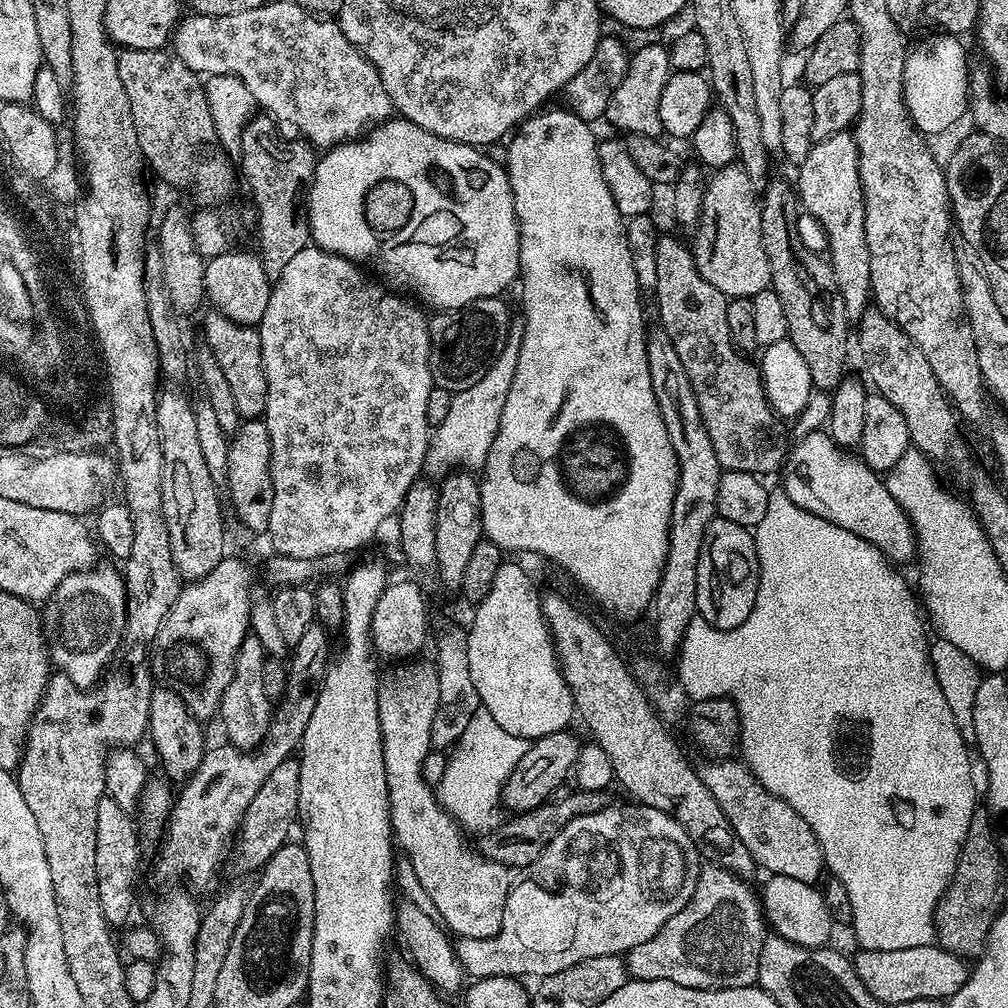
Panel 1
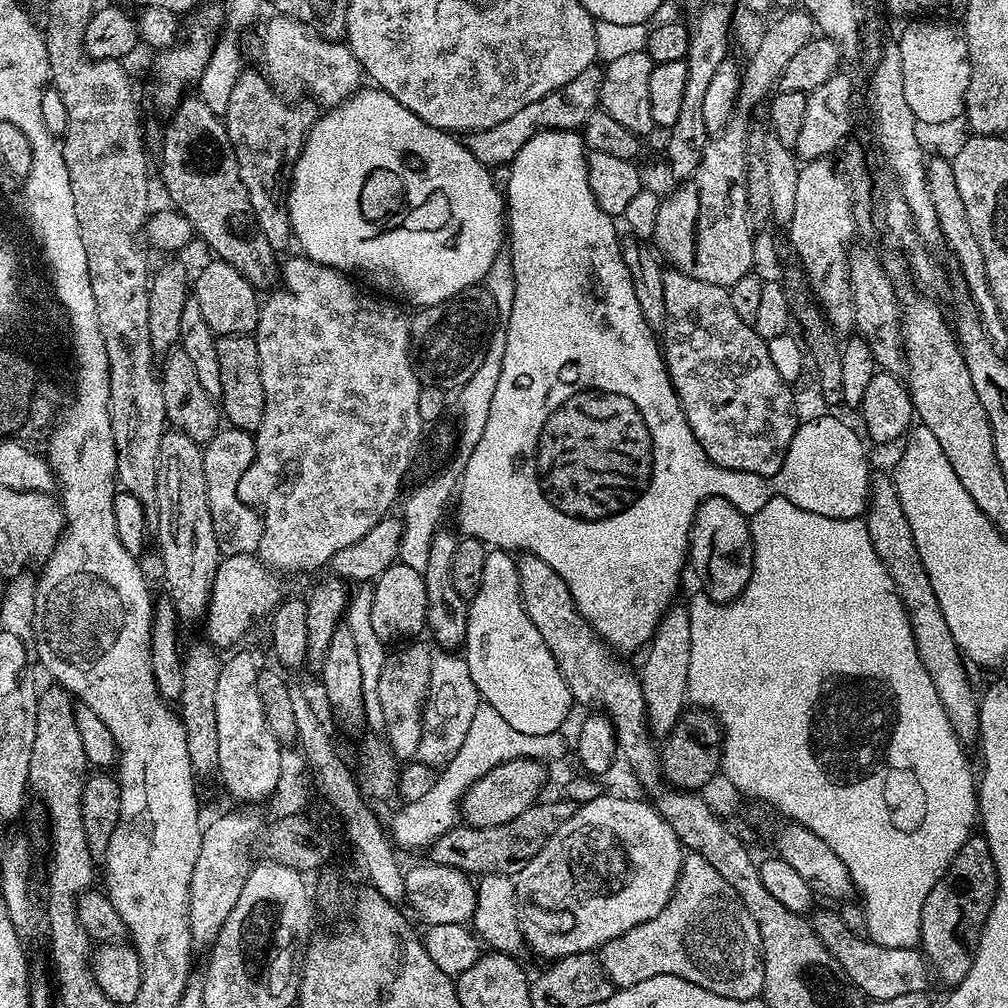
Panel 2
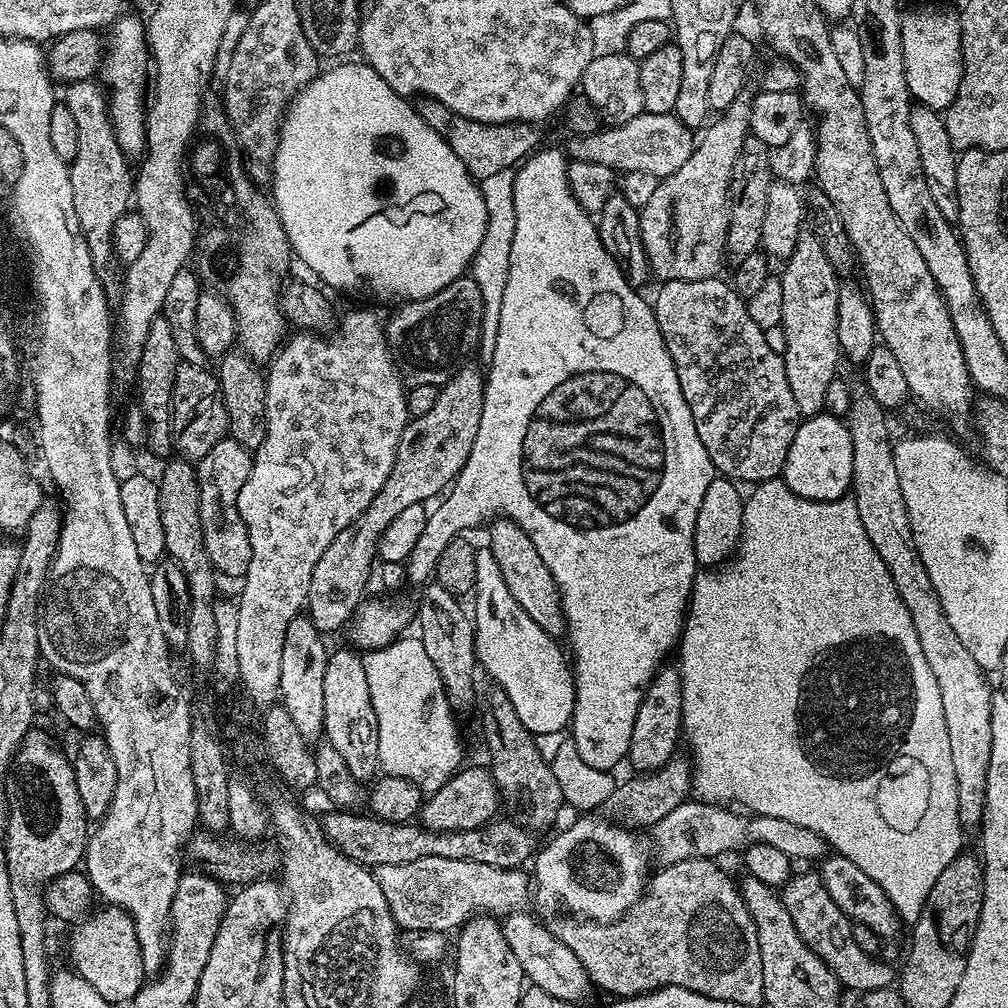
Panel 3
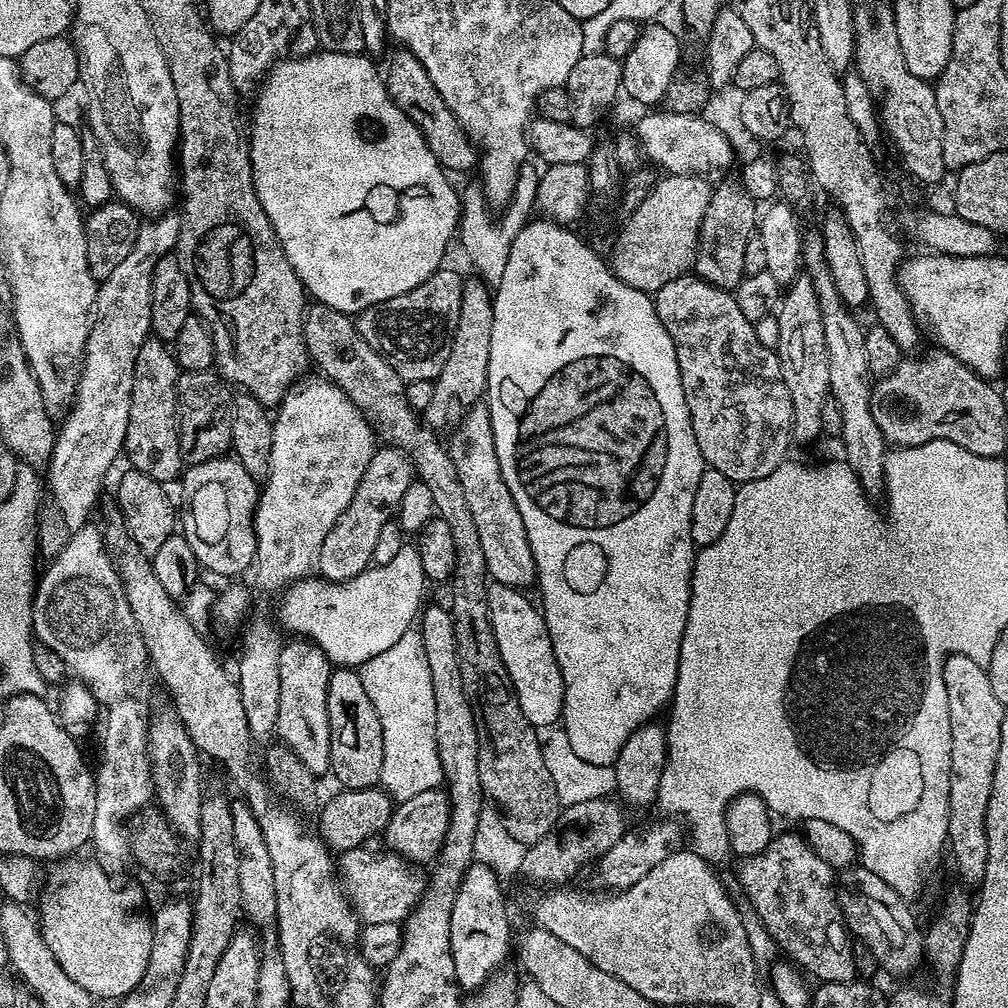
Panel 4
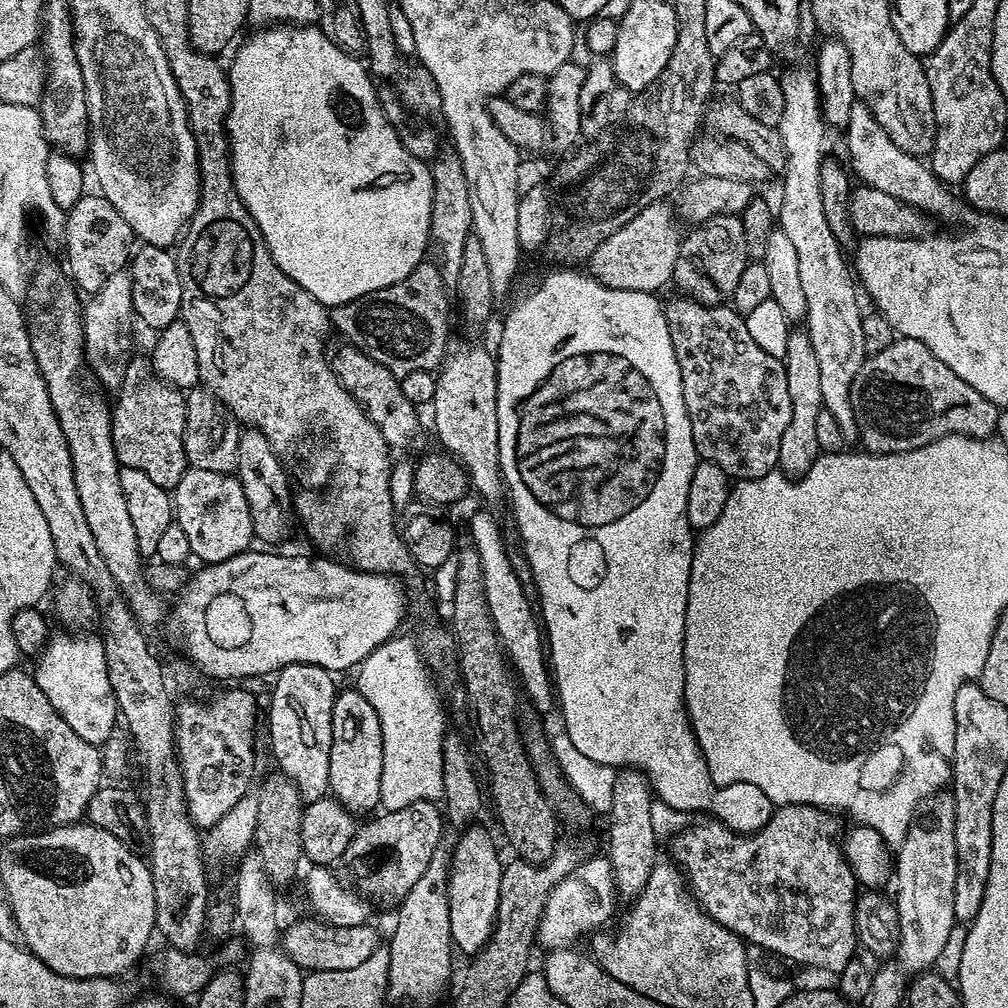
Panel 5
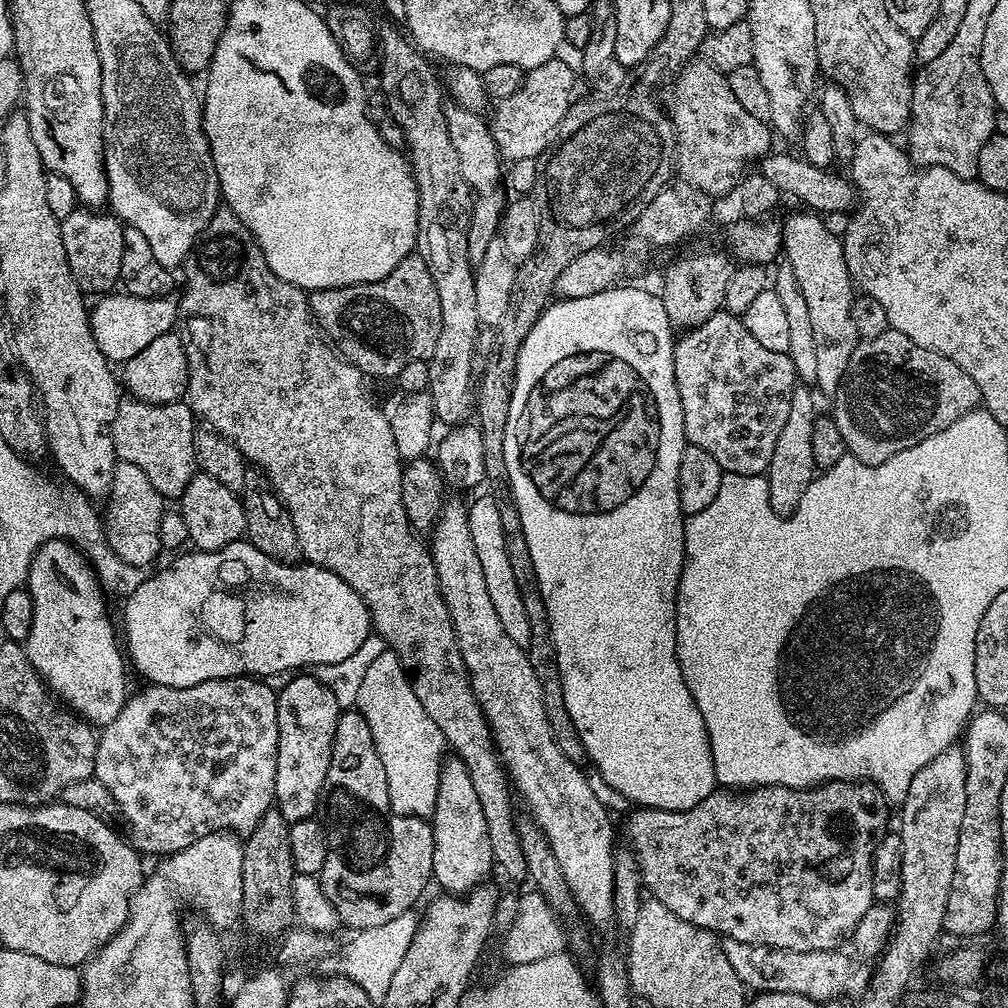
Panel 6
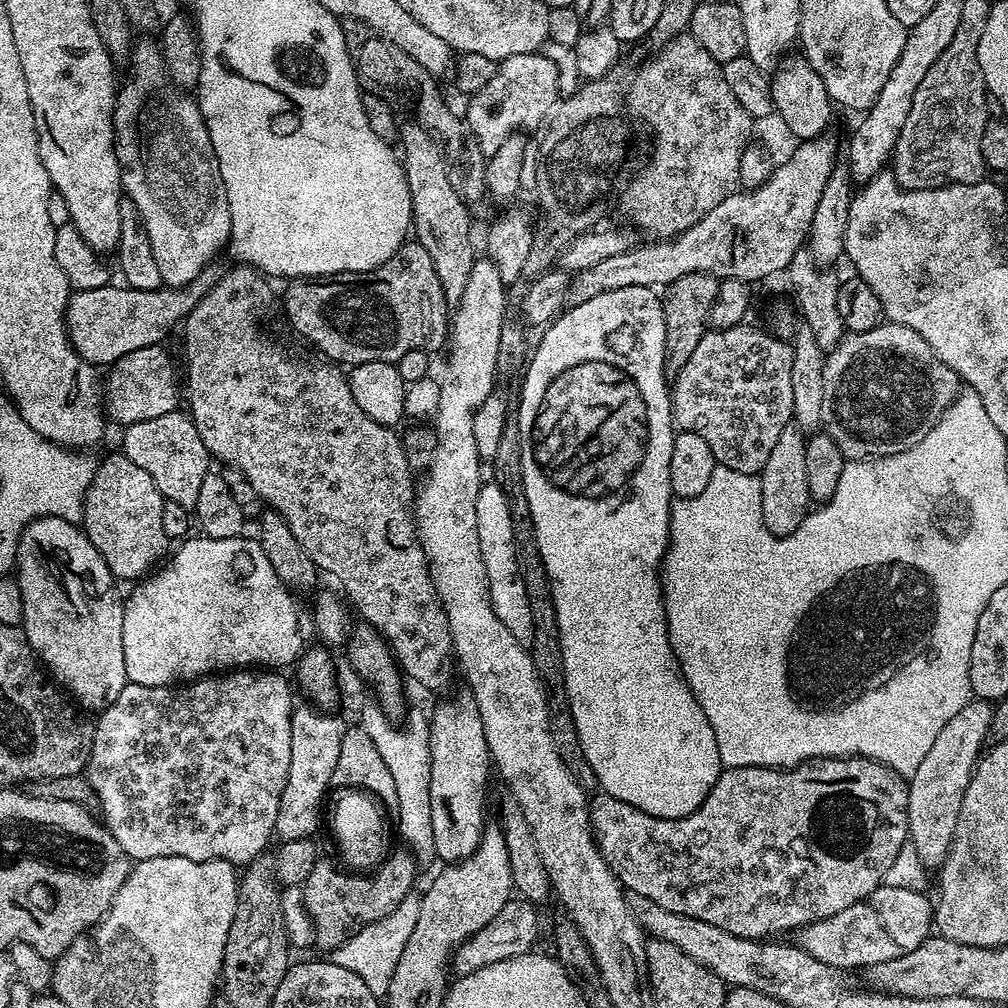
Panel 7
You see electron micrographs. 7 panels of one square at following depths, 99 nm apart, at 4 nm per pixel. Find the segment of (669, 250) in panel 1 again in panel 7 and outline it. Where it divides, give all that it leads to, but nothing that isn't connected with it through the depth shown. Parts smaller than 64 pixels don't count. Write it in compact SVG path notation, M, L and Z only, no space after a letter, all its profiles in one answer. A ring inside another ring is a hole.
M745 322L735 324L733 328L705 332L686 366L675 373L670 395L675 427L704 439L719 467L758 474L766 466L766 458L770 458L770 450L774 450L778 434L793 423L794 393L790 387L790 369L794 354L789 341L780 340L763 327L751 328L750 324Z

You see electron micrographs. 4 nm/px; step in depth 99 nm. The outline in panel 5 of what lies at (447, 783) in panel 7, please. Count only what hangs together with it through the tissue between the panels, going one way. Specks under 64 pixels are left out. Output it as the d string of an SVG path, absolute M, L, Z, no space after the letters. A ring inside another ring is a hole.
M469 826L459 833L451 845L452 866L448 869L448 905L450 906L450 934L455 951L475 954L484 949L496 924L498 890L502 886L504 864L492 845L492 840L477 826Z

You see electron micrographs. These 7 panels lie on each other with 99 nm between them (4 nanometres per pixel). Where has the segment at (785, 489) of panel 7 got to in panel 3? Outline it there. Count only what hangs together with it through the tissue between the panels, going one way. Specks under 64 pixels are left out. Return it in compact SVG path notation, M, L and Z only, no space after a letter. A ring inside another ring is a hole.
M810 230L798 238L794 250L783 261L784 273L779 273L782 282L782 322L780 327L786 334L786 350L782 353L786 366L786 382L790 382L790 391L794 393L794 402L798 402L801 417L819 416L824 412L826 390L830 382L837 379L836 367L842 364L842 353L838 342L838 294L841 277L830 266L818 238Z

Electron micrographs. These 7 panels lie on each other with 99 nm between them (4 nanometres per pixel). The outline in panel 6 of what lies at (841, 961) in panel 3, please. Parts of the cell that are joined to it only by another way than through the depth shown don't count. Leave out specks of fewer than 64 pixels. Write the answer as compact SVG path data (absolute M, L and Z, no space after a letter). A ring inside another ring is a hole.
M829 782L817 784L815 788L783 788L775 784L773 788L750 788L747 790L717 790L709 794L698 806L685 812L671 812L657 808L637 807L629 811L628 840L630 851L640 867L643 887L652 891L651 899L678 918L694 926L716 933L717 937L761 944L767 948L781 948L795 952L827 952L841 947L840 939L848 931L859 925L860 919L872 907L874 899L871 892L872 860L880 840L889 831L888 804L885 793L871 782Z

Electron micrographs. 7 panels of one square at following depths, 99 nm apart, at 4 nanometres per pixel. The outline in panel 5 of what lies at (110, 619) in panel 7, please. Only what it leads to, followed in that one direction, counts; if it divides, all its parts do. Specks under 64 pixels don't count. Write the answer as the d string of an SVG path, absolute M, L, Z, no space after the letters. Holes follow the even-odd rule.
M88 634L53 635L38 657L40 665L34 668L38 690L46 694L50 706L58 710L62 722L78 734L78 738L103 746L114 735L112 728L118 724L118 709L112 693L110 674L106 666L104 643Z

